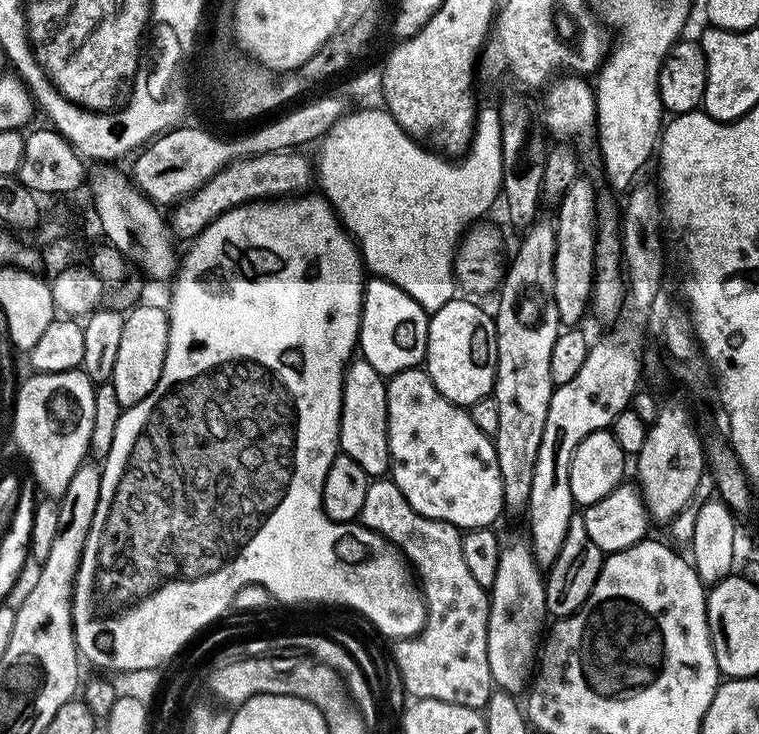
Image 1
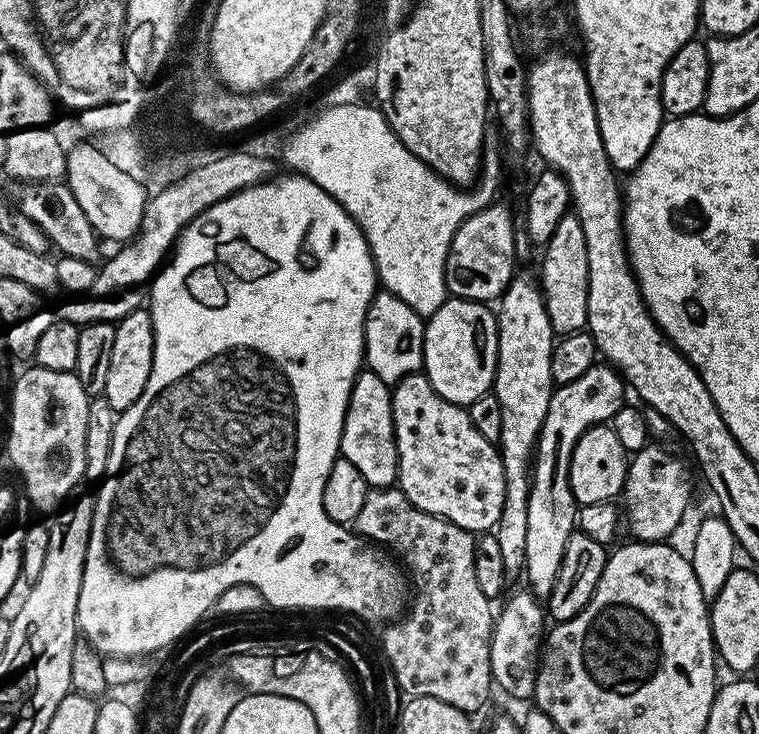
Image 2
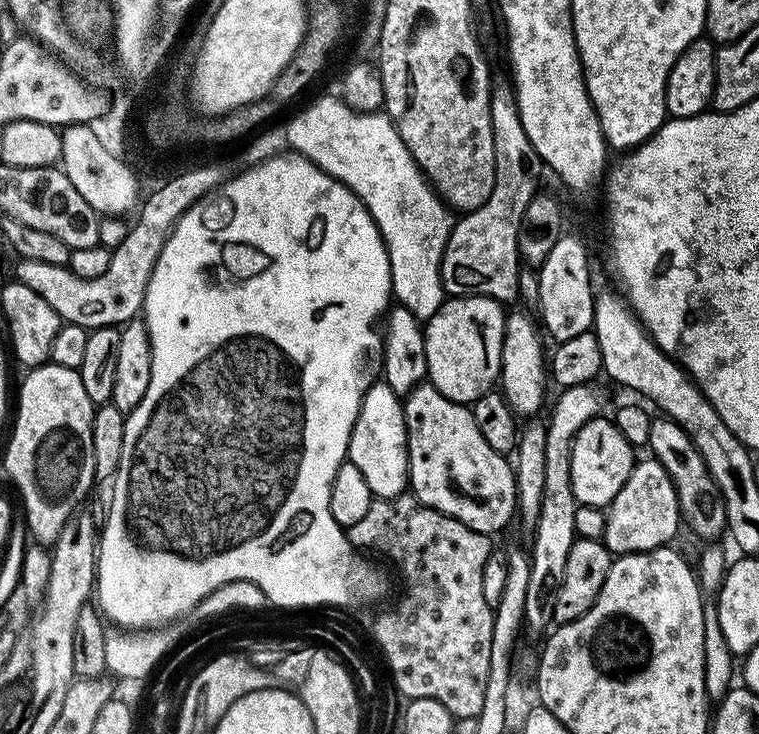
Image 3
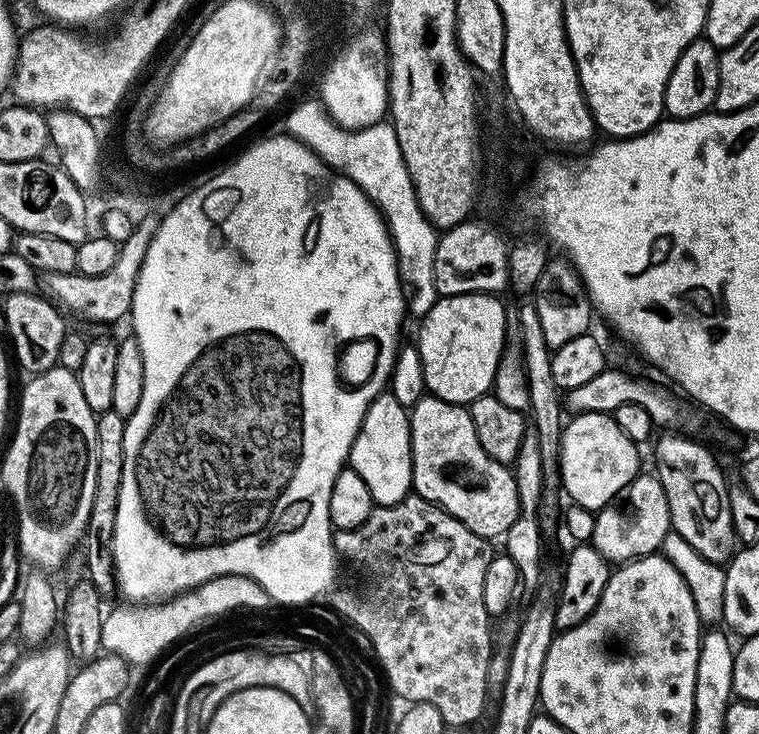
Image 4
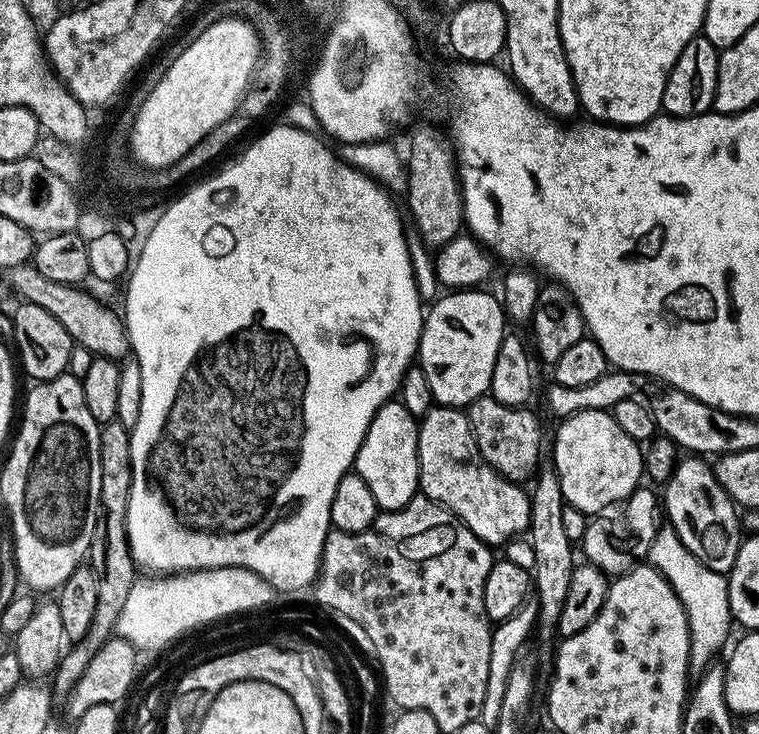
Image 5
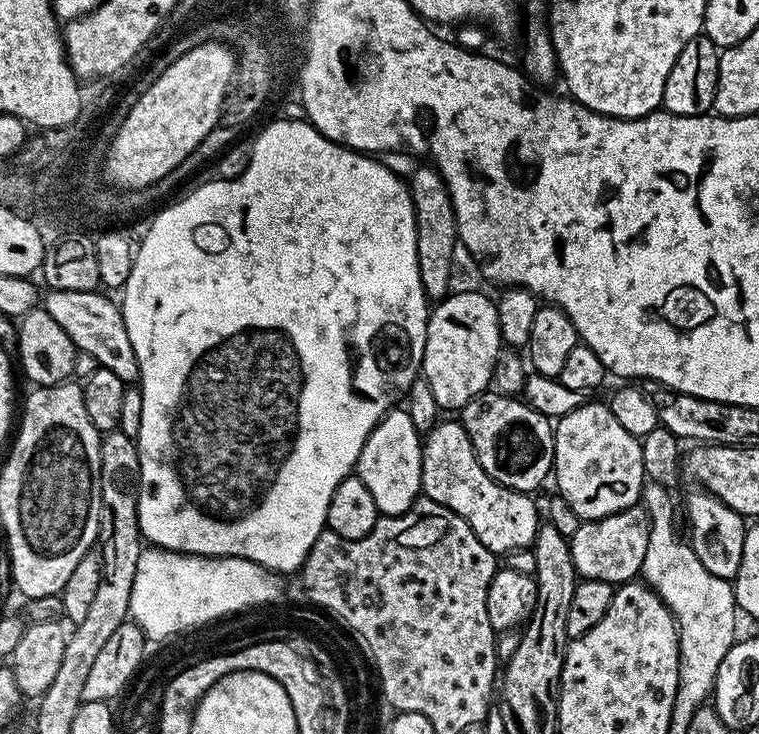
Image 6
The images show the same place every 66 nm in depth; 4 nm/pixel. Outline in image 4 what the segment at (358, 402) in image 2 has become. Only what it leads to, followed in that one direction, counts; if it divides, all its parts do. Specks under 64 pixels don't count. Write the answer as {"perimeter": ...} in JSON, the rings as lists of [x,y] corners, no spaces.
{"perimeter":[[[385,390],[370,402],[362,418],[362,426],[348,451],[347,463],[366,482],[376,506],[402,502],[413,491],[412,443],[410,442],[409,409],[394,398],[391,390]]]}

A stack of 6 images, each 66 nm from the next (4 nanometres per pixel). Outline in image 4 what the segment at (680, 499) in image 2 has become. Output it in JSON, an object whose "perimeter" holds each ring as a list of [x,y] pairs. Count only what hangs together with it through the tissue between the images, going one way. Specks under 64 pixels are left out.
{"perimeter":[[[638,474],[608,503],[607,508],[596,512],[592,547],[608,560],[609,565],[619,566],[630,560],[659,553],[663,539],[672,531],[670,506],[666,502],[666,490],[655,474]]]}

